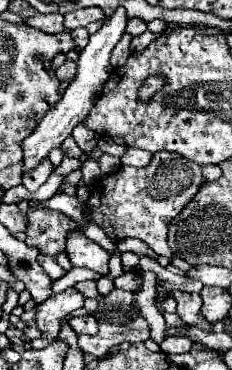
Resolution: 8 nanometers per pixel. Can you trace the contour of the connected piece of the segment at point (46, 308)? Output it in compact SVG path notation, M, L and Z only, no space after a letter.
M65 289L63 293L57 293L51 299L47 299L45 303L41 303L37 307L37 315L35 315L35 323L37 323L37 329L41 331L41 337L31 341L33 349L43 349L53 339L57 339L59 321L65 315L69 315L71 311L81 309L83 301L85 299L81 293L77 293L77 289Z

